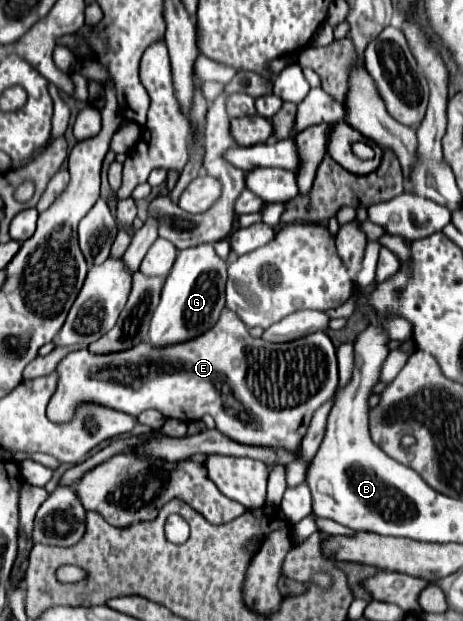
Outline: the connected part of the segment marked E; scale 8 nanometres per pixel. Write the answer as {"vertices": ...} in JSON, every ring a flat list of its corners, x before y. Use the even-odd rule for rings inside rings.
{"vertices":[[223,308,221,318,211,330,193,340,165,348,155,348,149,342,141,342,131,350,113,354,91,354,89,350,77,350,59,362,57,372,59,386,47,408,47,416,53,422,69,422,75,406,83,402,99,402,103,406,123,410,131,416,139,416,143,410,153,408,159,410,165,418,175,418,181,422,195,422,209,414,217,422,217,430,239,444,271,448,279,446,289,452,301,448,313,412,333,398,333,392,339,384,335,346,325,332,315,332,285,344,275,344,249,336,245,324,229,308]]}

